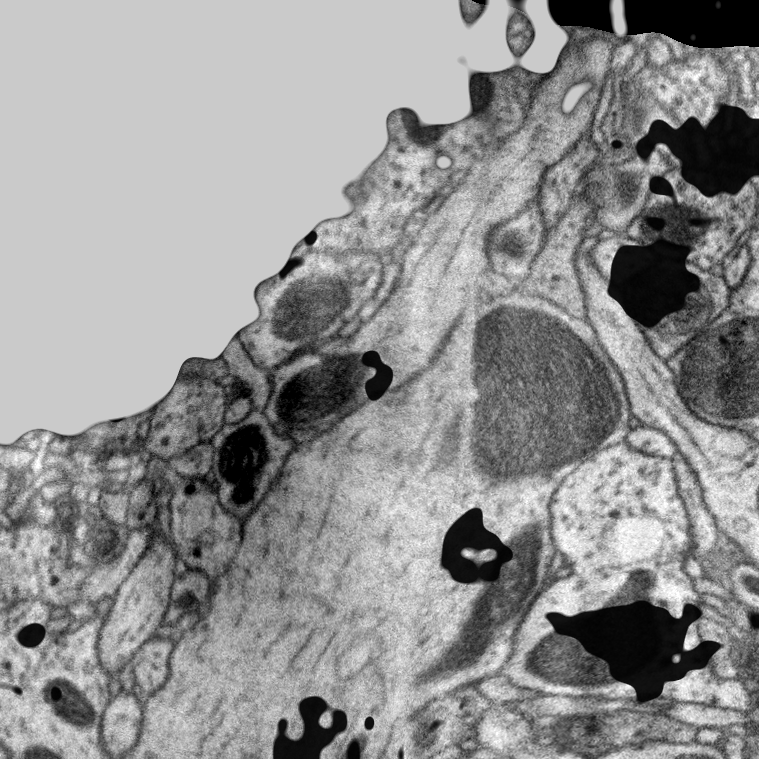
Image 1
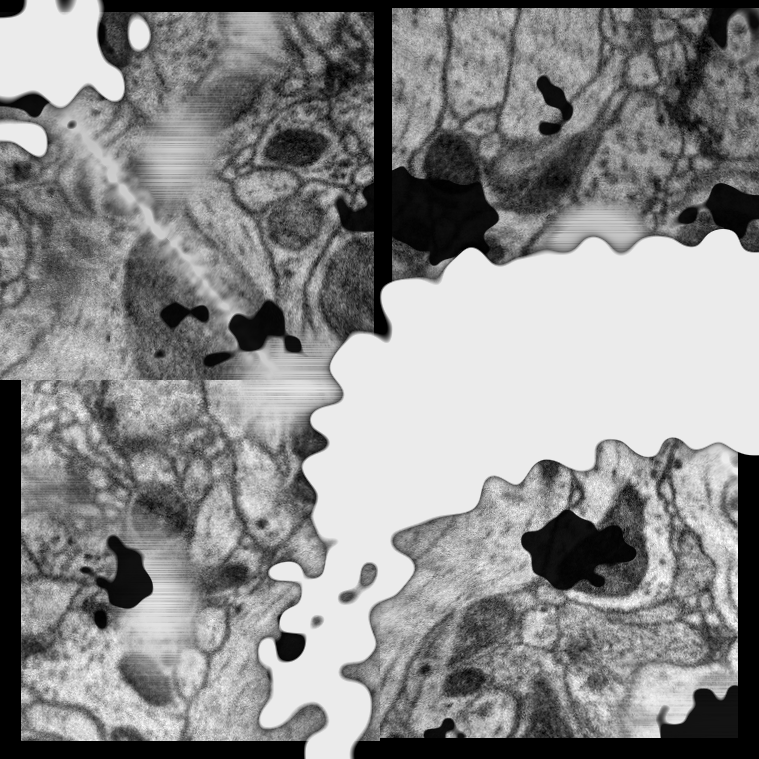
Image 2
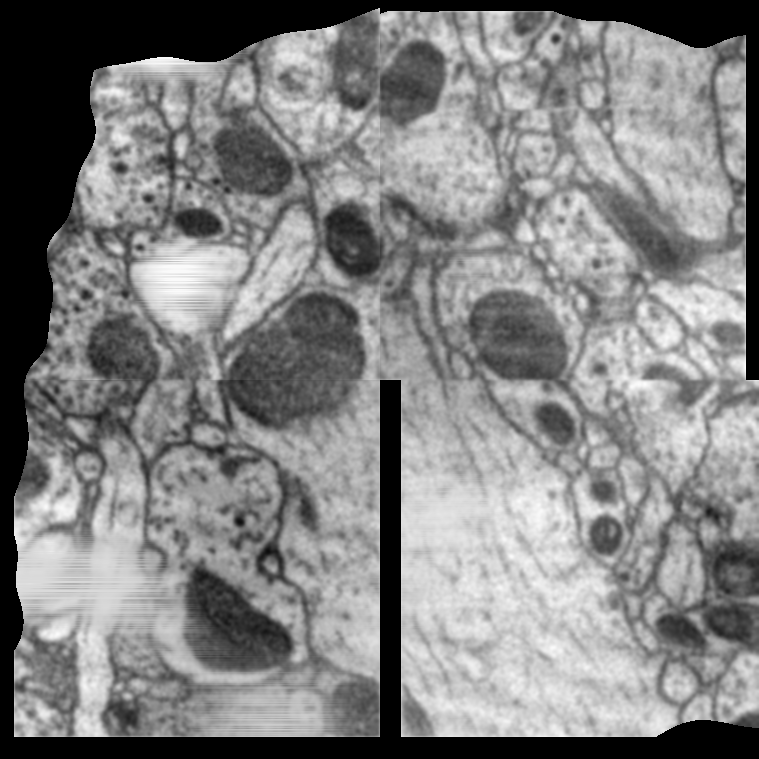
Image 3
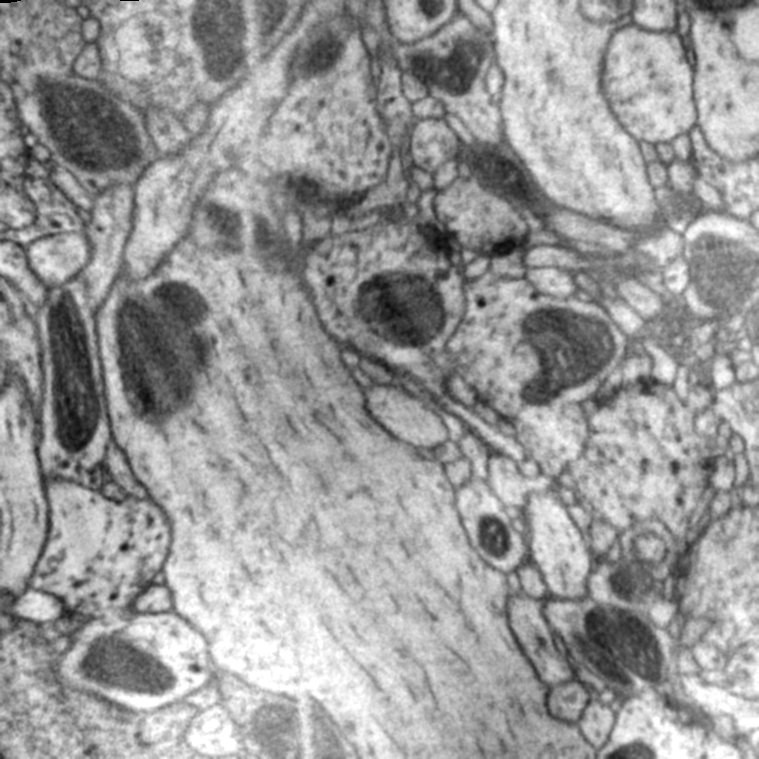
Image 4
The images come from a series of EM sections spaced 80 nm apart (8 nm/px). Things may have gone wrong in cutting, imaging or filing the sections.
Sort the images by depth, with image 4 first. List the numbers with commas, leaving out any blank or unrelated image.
4, 3, 2, 1

